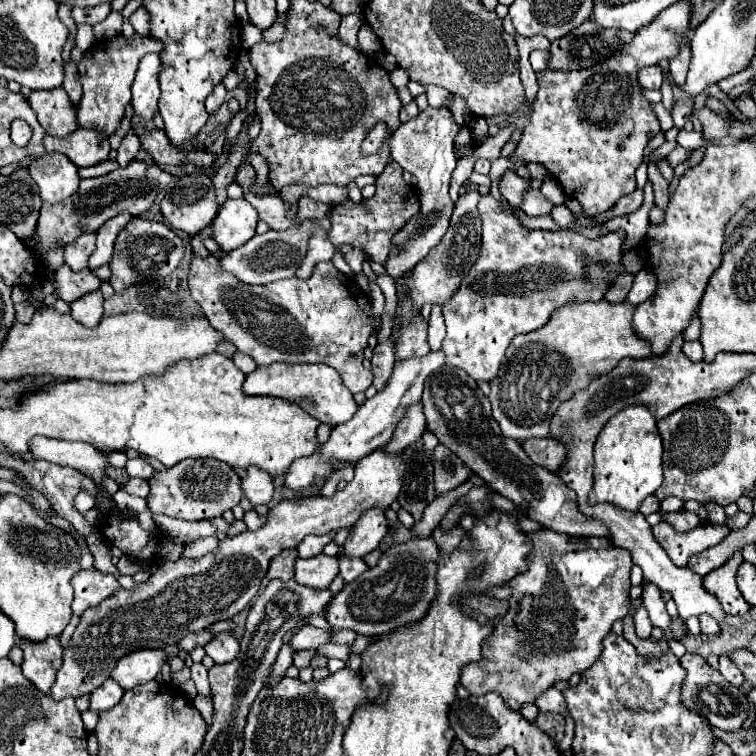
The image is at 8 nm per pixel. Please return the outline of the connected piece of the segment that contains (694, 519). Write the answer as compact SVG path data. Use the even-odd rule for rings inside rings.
M682 510L682 512L674 512L674 514L666 514L666 512L660 512L662 520L664 522L670 522L672 528L676 528L678 532L690 532L698 526L702 526L702 520L698 514L694 512L688 512L688 510Z

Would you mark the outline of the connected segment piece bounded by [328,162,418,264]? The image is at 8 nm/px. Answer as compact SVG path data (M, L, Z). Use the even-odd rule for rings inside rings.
M390 162L386 170L376 178L376 194L370 200L364 200L362 204L354 204L352 200L346 200L330 210L330 222L332 228L328 230L328 236L332 244L352 244L368 252L370 260L378 264L386 264L390 254L390 240L406 224L414 214L418 214L418 196L416 192L404 182L402 168L398 164ZM368 202L368 214L364 210L364 204Z

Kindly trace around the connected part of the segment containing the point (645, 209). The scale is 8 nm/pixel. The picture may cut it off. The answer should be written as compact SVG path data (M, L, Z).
M648 180L646 186L644 186L644 204L642 204L636 212L632 212L632 214L628 214L628 216L608 220L606 230L608 230L608 232L614 232L614 230L618 230L618 228L620 228L620 230L626 230L630 242L634 244L636 240L640 240L640 238L644 236L644 232L646 232L646 228L648 228L648 224L650 224L650 222L648 222L648 212L650 212L652 206L654 206L654 192L652 192L652 182Z

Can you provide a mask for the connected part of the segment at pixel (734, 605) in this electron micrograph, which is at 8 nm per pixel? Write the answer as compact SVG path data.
M734 552L734 556L726 564L722 564L720 568L716 568L708 576L704 576L706 592L716 596L718 602L722 604L724 612L732 614L732 616L736 616L736 614L744 616L750 610L750 604L744 600L744 596L740 594L740 590L736 586L736 570L742 562L744 562L742 552Z

